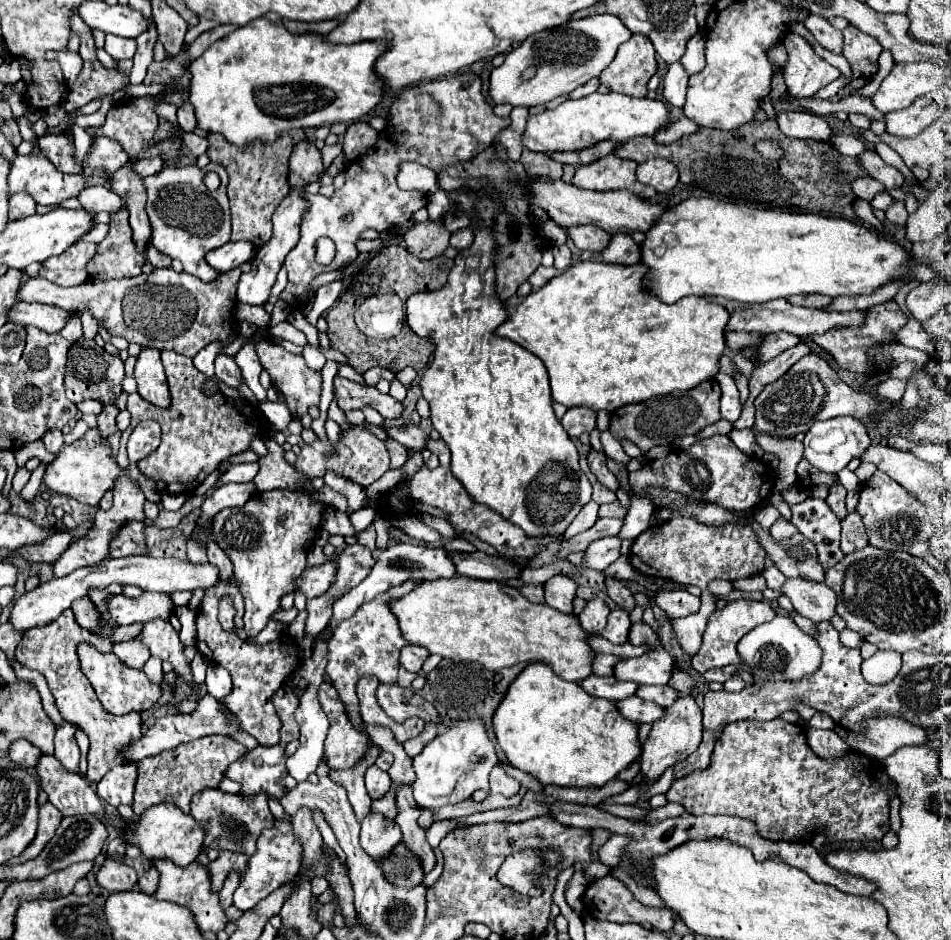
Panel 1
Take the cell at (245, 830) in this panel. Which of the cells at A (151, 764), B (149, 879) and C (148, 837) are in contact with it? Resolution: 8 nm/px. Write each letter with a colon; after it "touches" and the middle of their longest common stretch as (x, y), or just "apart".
A: touches (198, 793)
B: apart
C: touches (200, 823)

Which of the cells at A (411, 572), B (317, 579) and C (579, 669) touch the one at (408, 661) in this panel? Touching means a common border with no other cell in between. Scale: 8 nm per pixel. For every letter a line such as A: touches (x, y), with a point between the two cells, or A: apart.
A: apart
B: apart
C: touches (420, 645)

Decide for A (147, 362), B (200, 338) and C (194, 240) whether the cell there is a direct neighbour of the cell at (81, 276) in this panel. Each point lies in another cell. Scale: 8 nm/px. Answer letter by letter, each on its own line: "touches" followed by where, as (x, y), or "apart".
A: apart
B: touches (60, 284)
C: apart

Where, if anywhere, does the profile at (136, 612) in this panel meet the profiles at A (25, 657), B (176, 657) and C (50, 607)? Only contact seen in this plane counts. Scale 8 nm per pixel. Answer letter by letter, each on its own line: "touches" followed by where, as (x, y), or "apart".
A: touches (131, 623)
B: touches (156, 618)
C: touches (157, 591)

